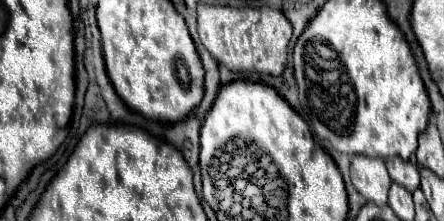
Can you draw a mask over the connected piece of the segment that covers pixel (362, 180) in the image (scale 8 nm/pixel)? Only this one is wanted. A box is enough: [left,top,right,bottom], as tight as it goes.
[350,157,390,205]

